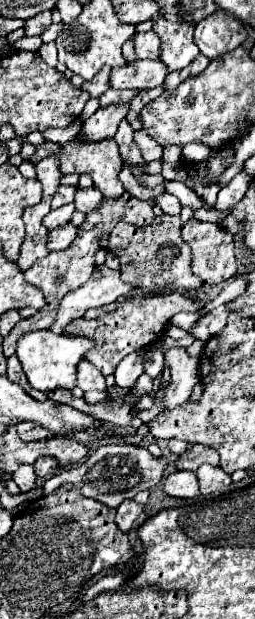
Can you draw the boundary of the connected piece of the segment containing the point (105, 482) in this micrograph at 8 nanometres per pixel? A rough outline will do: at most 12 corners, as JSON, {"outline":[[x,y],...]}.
{"outline":[[106,444],[80,466],[44,480],[42,496],[70,482],[118,508],[154,488],[172,458]]}

